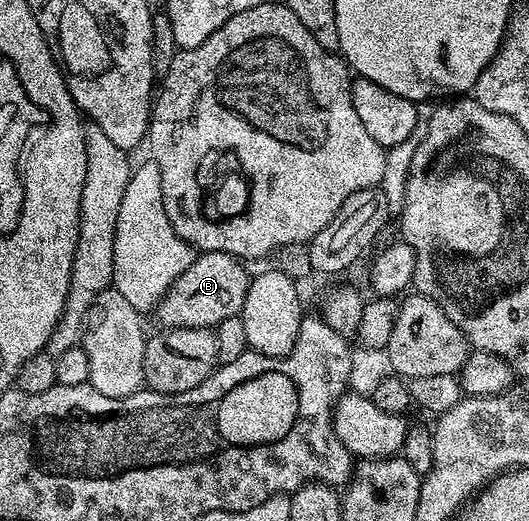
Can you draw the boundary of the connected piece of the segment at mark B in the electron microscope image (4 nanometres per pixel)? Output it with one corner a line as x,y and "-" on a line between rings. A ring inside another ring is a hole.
199,253
191,265
167,288
165,295
153,310
153,316
160,321
163,329
211,329
225,319
240,316
243,312
249,273
243,270
244,262
228,253

